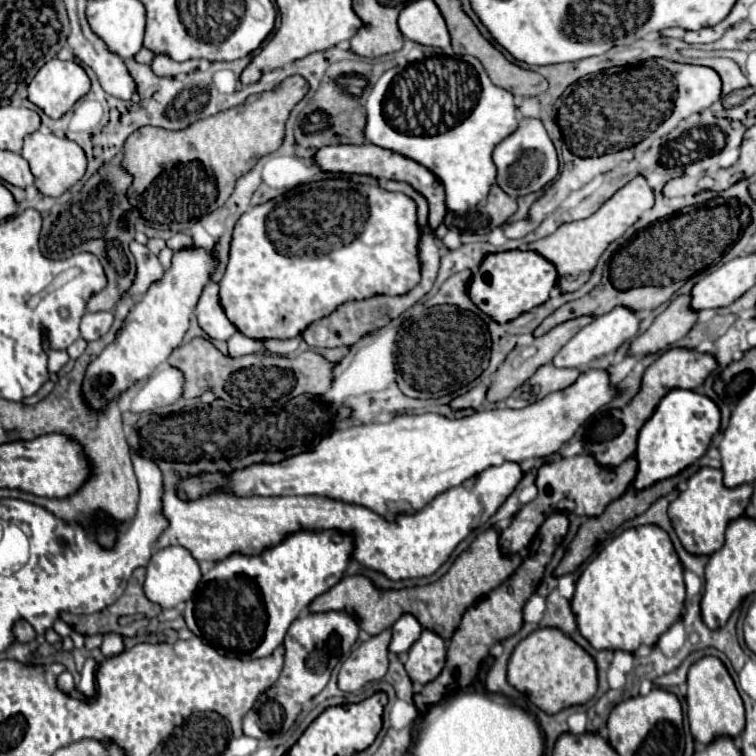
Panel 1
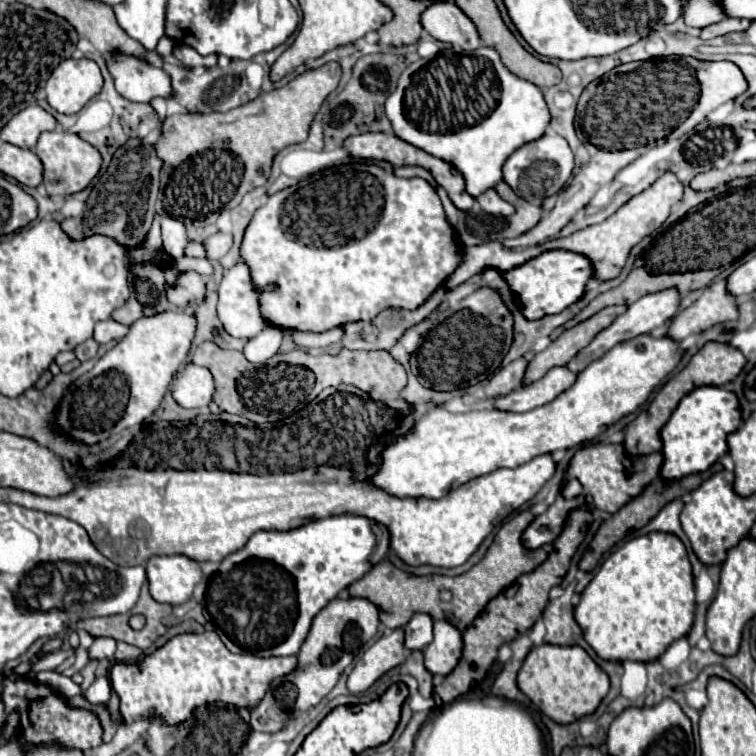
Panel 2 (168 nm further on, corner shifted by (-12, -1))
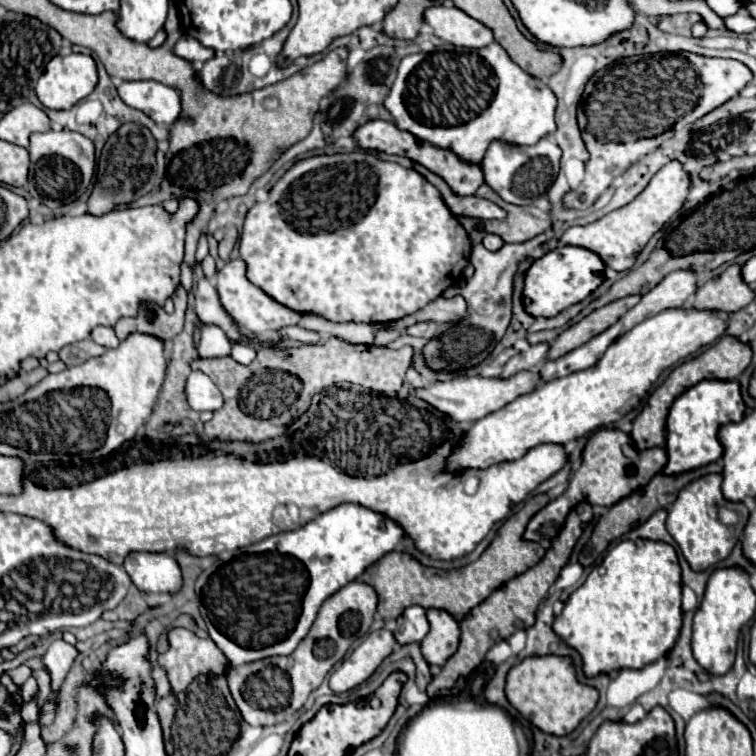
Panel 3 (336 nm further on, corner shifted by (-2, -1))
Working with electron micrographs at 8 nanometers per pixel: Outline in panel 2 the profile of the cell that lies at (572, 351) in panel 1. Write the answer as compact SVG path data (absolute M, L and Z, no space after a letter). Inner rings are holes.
M672 288L662 290L662 292L656 292L656 294L646 294L646 296L642 296L640 300L636 300L634 304L630 304L628 310L626 310L624 314L620 314L608 328L604 328L586 348L582 348L582 350L568 362L568 368L570 368L574 374L578 374L578 372L582 372L592 360L600 358L604 352L608 352L610 348L614 348L616 344L626 342L626 340L632 340L632 338L636 338L636 336L640 336L640 334L652 332L654 328L662 326L668 318L672 318L672 316L676 314L678 302L680 302L680 296L678 296L678 292L672 290Z

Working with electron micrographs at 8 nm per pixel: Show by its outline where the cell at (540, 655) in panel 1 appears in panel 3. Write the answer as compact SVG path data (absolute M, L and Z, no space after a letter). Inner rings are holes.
M526 658L510 670L506 676L508 702L536 728L546 734L566 736L570 734L596 706L598 692L576 680L572 662L568 658Z

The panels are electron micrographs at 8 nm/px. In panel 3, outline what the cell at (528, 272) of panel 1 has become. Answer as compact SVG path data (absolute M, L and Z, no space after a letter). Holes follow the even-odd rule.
M562 246L544 254L528 268L524 278L524 298L528 300L526 312L532 316L550 318L570 308L572 304L582 302L604 282L604 268L606 264L596 252L580 246Z

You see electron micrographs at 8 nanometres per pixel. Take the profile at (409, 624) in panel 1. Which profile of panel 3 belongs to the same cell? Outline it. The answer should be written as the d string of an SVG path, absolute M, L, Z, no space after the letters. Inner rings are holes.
M410 606L396 618L394 638L400 644L420 642L428 634L428 628L430 624L426 618L426 610L422 606Z

